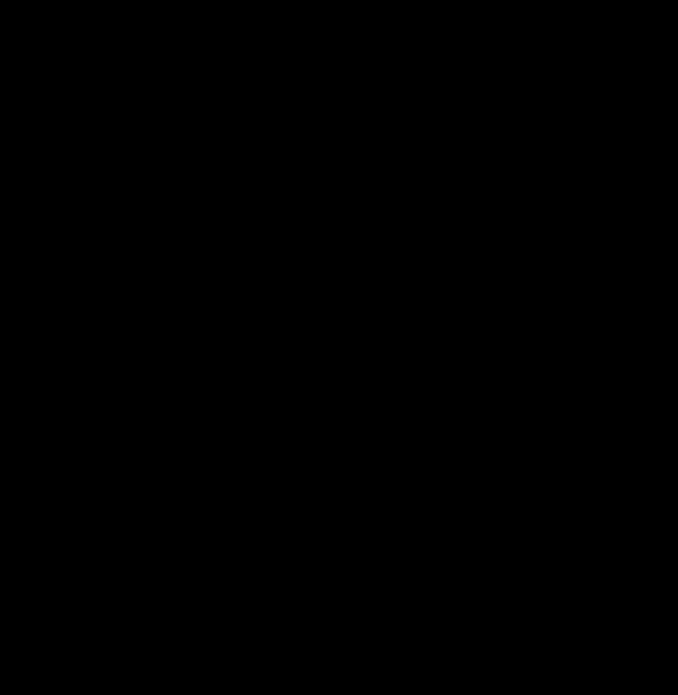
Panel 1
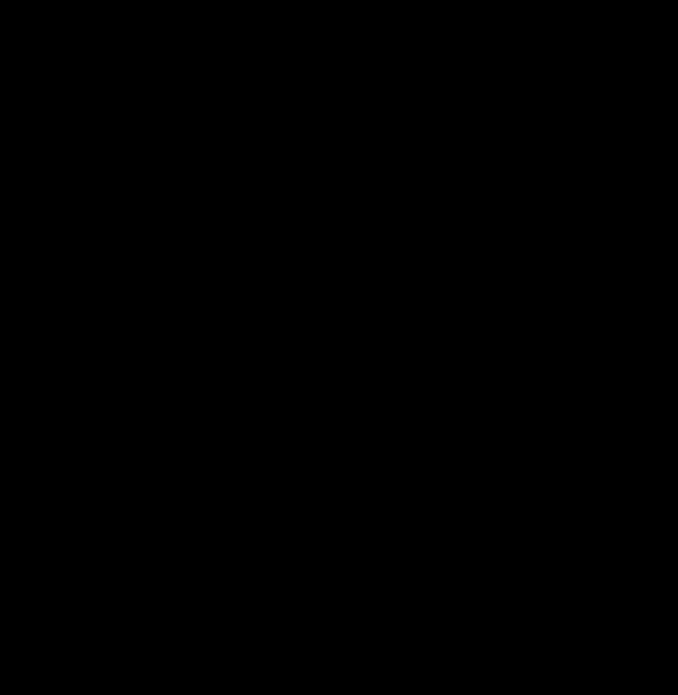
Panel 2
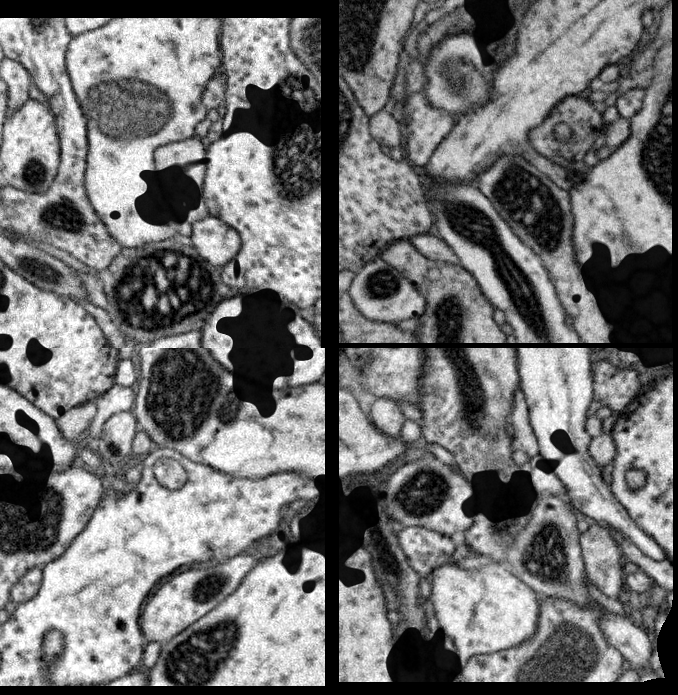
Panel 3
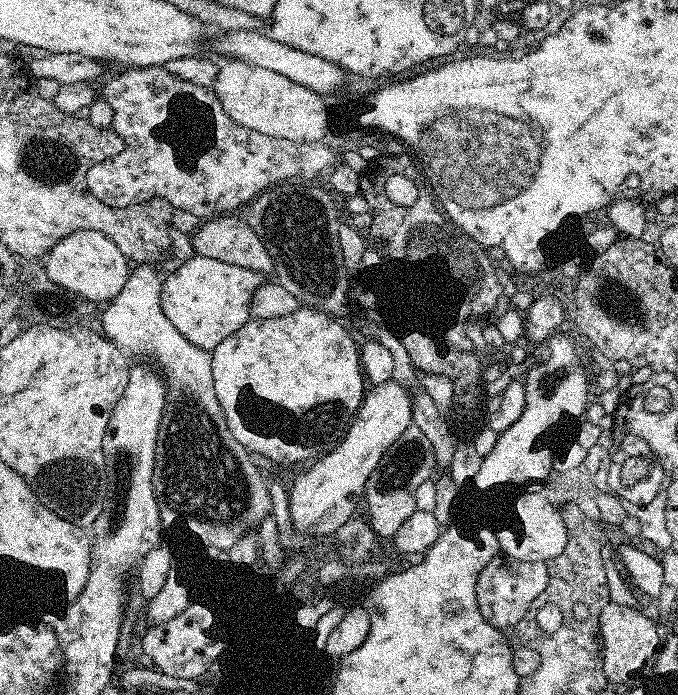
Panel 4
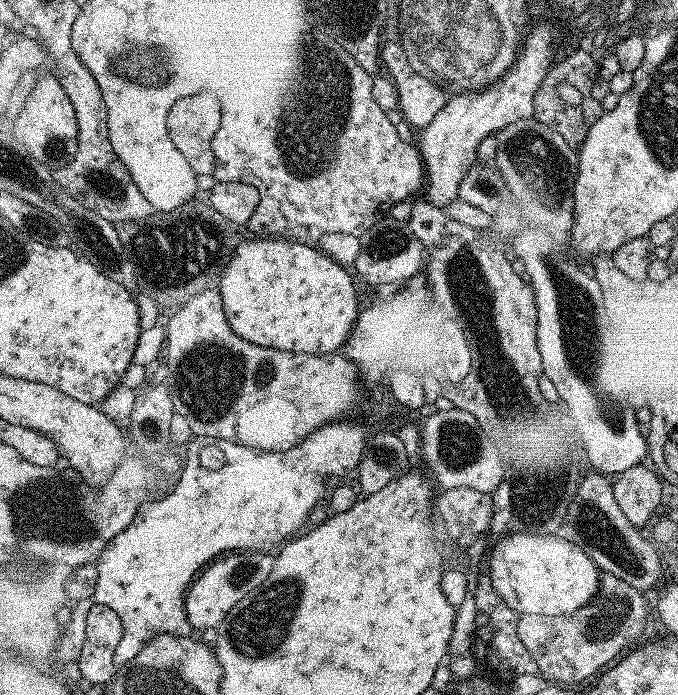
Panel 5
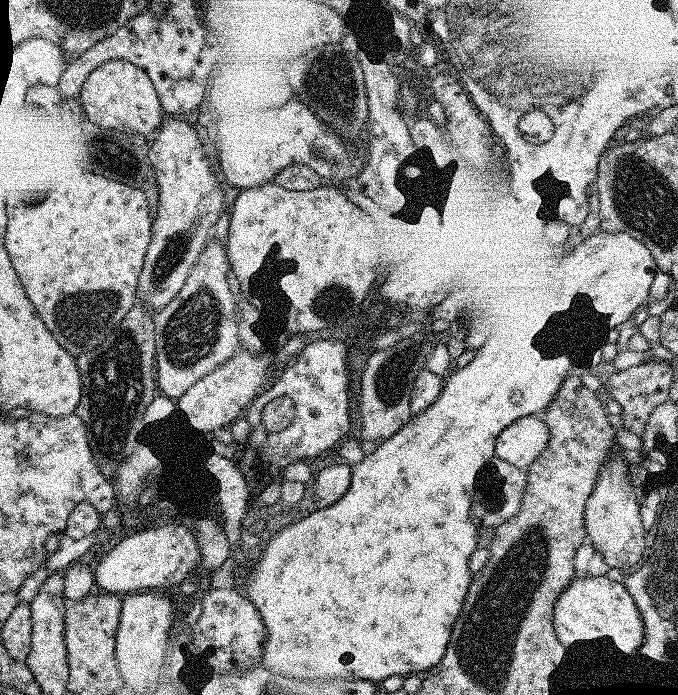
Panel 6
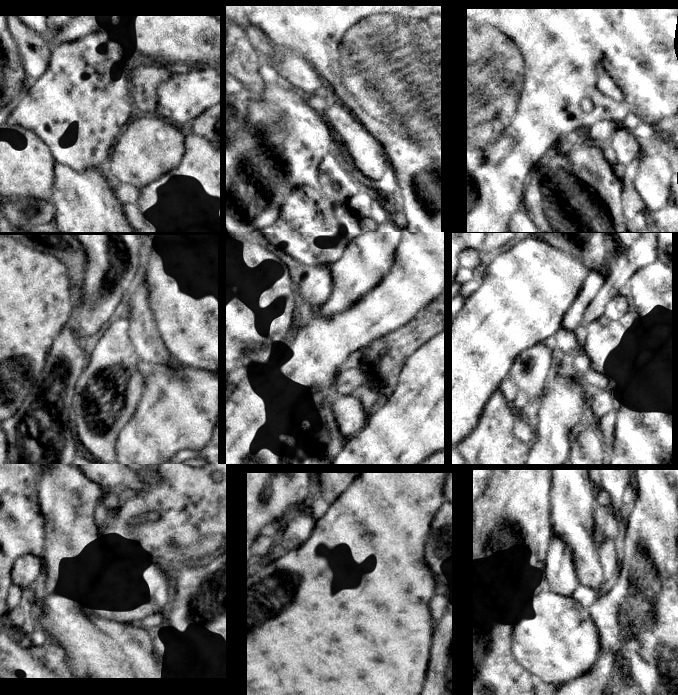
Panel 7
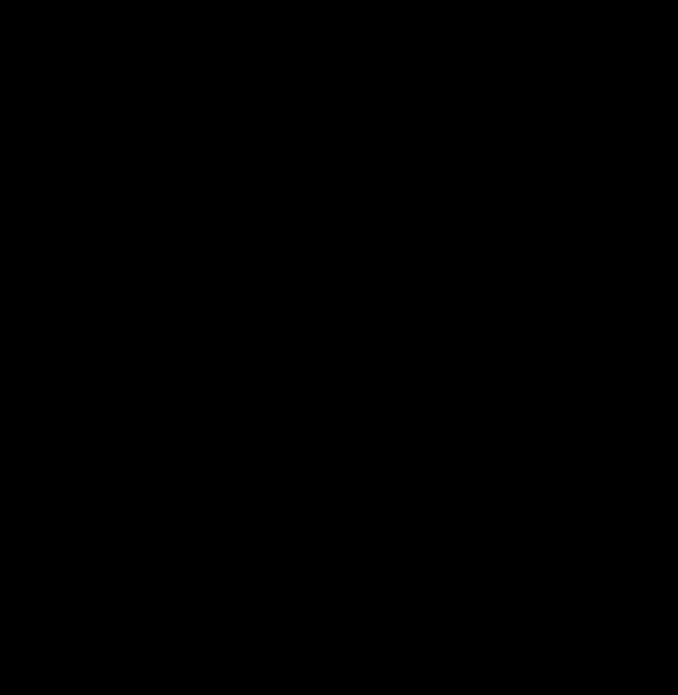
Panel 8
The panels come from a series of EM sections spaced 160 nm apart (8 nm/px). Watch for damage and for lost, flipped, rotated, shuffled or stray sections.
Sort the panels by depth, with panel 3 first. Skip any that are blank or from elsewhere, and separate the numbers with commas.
3, 5, 7, 6, 4

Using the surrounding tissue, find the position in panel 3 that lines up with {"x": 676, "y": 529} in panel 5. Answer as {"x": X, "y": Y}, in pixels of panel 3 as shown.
{"x": 642, "y": 582}

